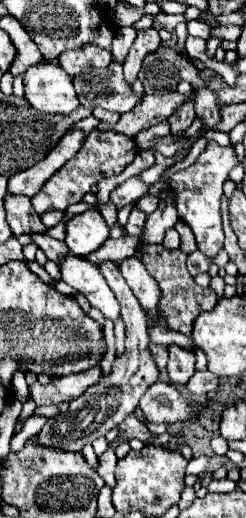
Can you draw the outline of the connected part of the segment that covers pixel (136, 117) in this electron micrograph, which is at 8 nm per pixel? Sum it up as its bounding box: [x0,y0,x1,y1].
[98,92,196,138]

